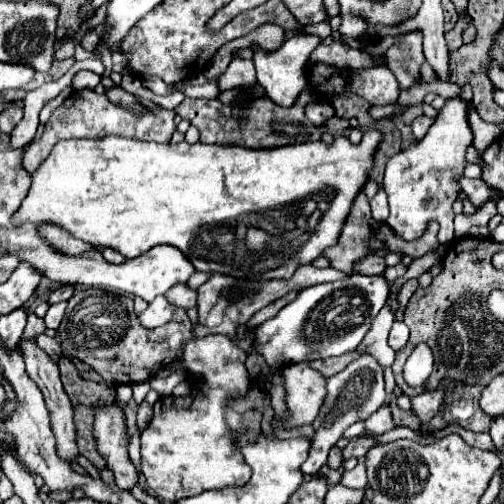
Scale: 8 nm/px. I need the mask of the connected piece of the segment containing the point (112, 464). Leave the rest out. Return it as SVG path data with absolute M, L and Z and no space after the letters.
M102 403L102 407L96 411L94 437L98 451L108 461L108 469L116 475L116 485L120 489L130 489L136 485L138 473L126 451L128 439L124 433L124 413L118 405Z

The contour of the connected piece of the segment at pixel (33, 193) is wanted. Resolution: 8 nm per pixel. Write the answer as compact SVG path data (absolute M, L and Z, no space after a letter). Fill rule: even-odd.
M370 129L364 133L362 141L358 145L350 143L348 137L336 137L332 145L326 145L324 141L314 141L314 143L300 143L300 145L286 145L278 149L242 149L238 145L204 145L204 143L194 143L188 145L182 141L180 145L158 145L158 143L142 143L142 141L132 141L124 137L104 137L104 139L70 139L70 141L60 141L54 145L50 157L38 167L36 173L32 173L32 187L28 191L28 197L22 201L22 207L14 215L14 223L56 223L64 229L68 229L74 237L88 241L96 247L110 247L122 253L126 259L134 259L142 253L146 253L154 245L174 245L178 247L186 259L198 269L198 271L210 271L210 273L222 273L222 275L232 275L232 277L250 277L254 273L264 273L264 279L290 279L294 271L302 265L312 263L318 259L324 249L330 245L338 243L338 237L342 233L342 225L346 223L346 217L350 215L352 203L356 195L362 191L366 181L370 179L370 171L374 167L374 155L384 139L382 131ZM256 231L258 235L264 235L266 239L254 239L250 233Z

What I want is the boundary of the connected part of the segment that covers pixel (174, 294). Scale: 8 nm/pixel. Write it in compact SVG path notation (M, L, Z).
M176 285L166 293L168 301L182 307L182 309L192 309L196 307L196 291L192 291L188 285Z

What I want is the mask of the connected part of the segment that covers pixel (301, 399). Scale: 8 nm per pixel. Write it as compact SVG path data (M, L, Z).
M296 363L284 367L284 387L290 411L288 427L312 423L326 397L326 379L318 371L310 369L308 363Z

